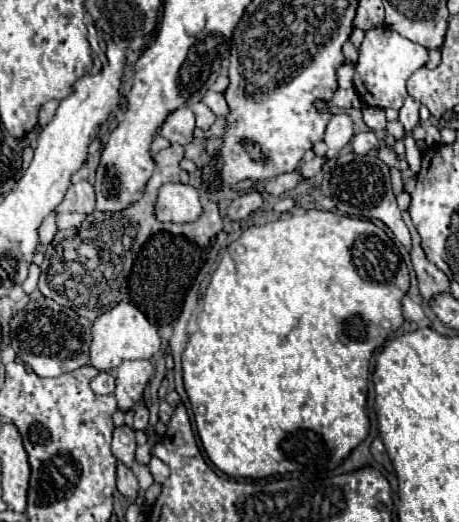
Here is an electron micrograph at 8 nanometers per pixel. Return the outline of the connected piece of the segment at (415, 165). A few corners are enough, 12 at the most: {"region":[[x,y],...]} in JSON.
{"region":[[404,136],[405,159],[417,174],[422,152],[412,136]]}

